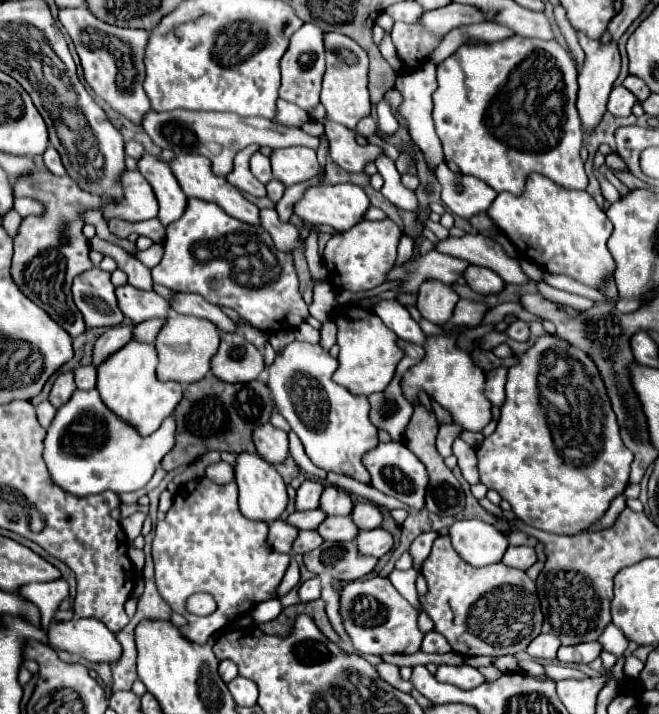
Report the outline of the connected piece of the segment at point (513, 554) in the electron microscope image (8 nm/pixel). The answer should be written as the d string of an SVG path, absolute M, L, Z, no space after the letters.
M509 547L501 559L501 563L505 563L507 567L515 567L515 569L529 569L533 563L537 561L533 547Z

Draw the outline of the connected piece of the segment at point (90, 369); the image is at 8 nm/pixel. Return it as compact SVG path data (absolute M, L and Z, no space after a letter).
M85 365L73 371L75 373L75 385L81 391L89 391L95 387L95 379L97 379L97 369L93 365Z

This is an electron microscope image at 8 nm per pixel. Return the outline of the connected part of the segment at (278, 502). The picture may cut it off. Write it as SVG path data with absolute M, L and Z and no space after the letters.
M239 453L235 463L235 483L239 485L239 509L245 517L255 521L275 521L287 507L287 489L277 473L275 465L263 461L263 457L253 453Z

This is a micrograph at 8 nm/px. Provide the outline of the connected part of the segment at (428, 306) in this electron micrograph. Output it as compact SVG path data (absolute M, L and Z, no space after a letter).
M425 281L419 287L417 309L423 319L441 327L451 319L457 301L459 295L449 285L443 285L441 281Z

